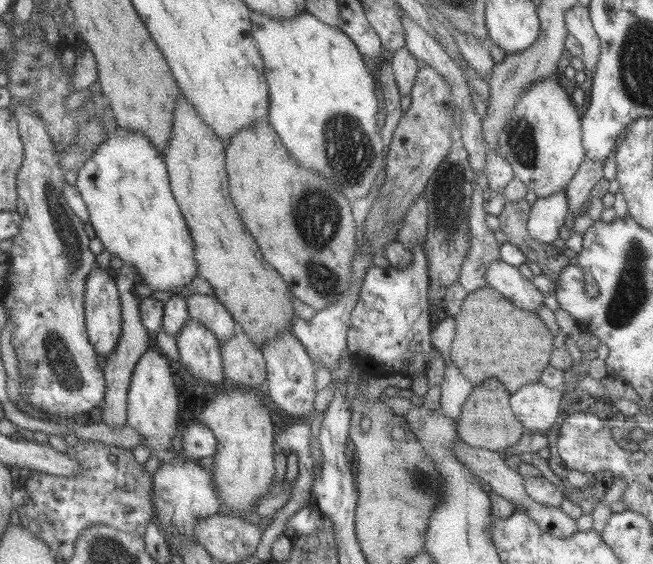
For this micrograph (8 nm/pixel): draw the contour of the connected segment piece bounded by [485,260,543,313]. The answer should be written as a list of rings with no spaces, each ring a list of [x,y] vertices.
[[[493,260],[487,265],[485,280],[489,288],[499,292],[517,308],[535,313],[543,305],[543,294],[533,283],[523,278],[517,267],[501,260]]]

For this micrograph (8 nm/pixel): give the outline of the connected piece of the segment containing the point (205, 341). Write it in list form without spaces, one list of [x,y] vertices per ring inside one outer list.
[[[187,319],[176,336],[178,360],[194,378],[219,383],[223,378],[220,343],[199,321]]]

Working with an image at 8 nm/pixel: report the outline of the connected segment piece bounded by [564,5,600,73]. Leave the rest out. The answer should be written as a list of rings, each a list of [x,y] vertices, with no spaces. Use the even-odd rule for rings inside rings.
[[[580,5],[573,6],[564,13],[565,28],[581,47],[579,58],[584,69],[593,73],[600,54],[600,41],[594,32],[590,18],[588,9]]]

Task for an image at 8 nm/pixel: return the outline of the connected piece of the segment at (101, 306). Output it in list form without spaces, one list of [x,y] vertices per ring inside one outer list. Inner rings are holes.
[[[95,266],[88,274],[84,290],[85,328],[87,339],[93,345],[95,355],[99,357],[97,364],[103,365],[106,358],[109,357],[111,349],[119,341],[119,333],[121,333],[121,302],[117,287],[115,287],[114,275],[110,269],[103,271],[98,266]]]

